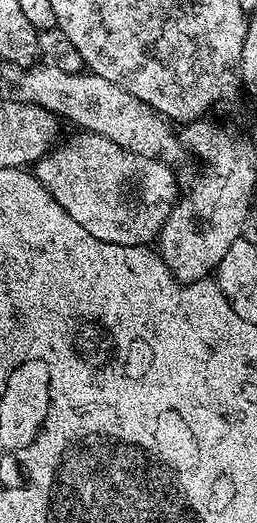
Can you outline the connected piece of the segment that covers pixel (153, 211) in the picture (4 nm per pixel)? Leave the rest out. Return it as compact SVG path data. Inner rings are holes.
M93 132L76 135L80 136L74 137L73 140L65 139L59 146L53 147L48 155L36 161L36 181L49 192L54 202L58 202L58 206L62 206L62 210L70 214L70 218L74 218L74 222L78 222L78 226L82 226L82 230L94 234L94 238L118 246L151 245L159 237L162 226L177 207L177 173L160 160L142 158L110 142L110 138L96 136Z

